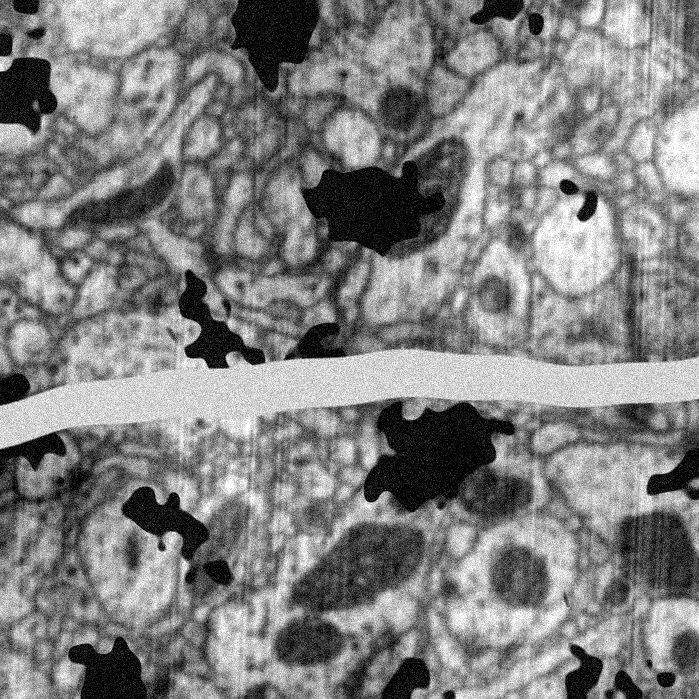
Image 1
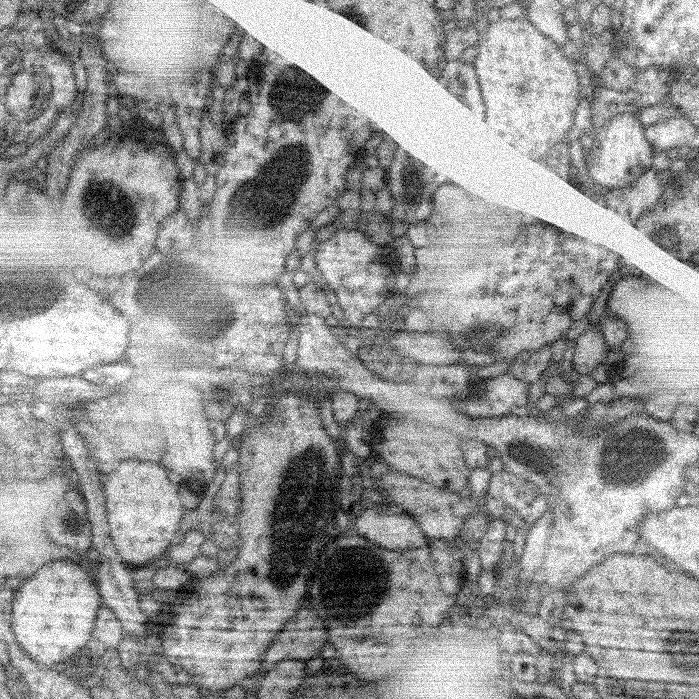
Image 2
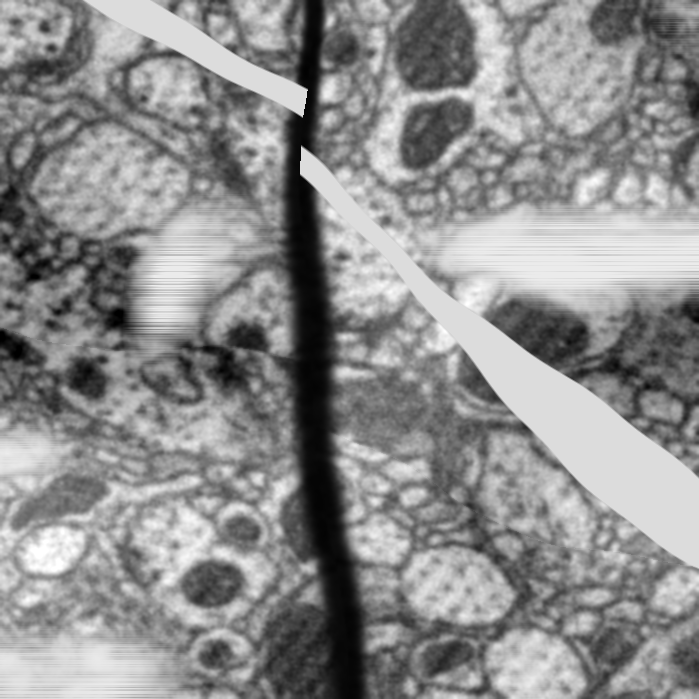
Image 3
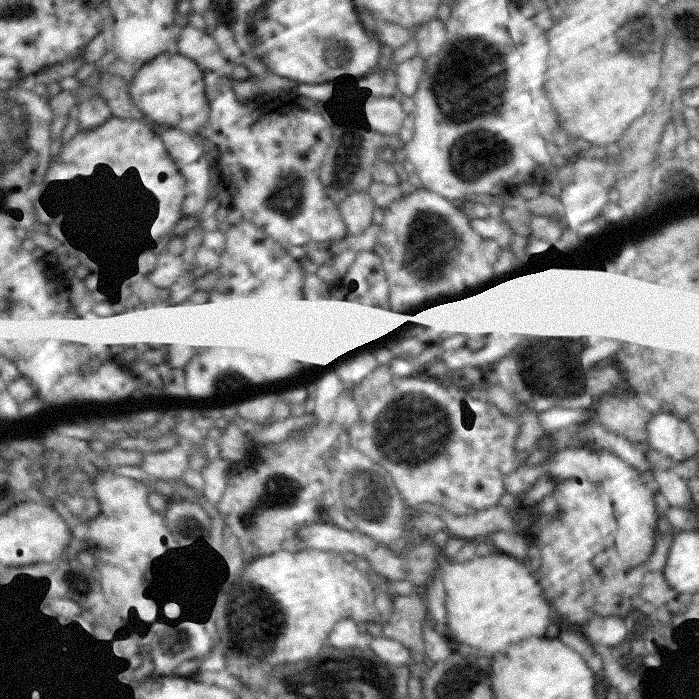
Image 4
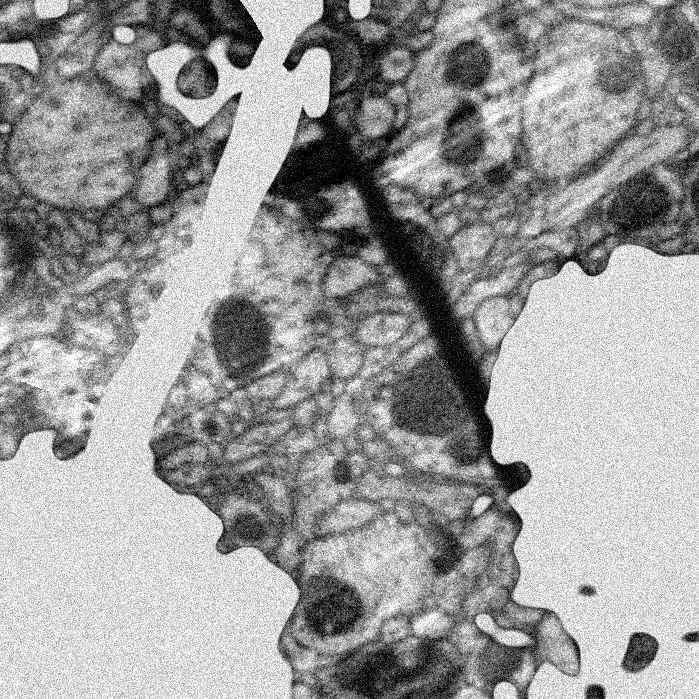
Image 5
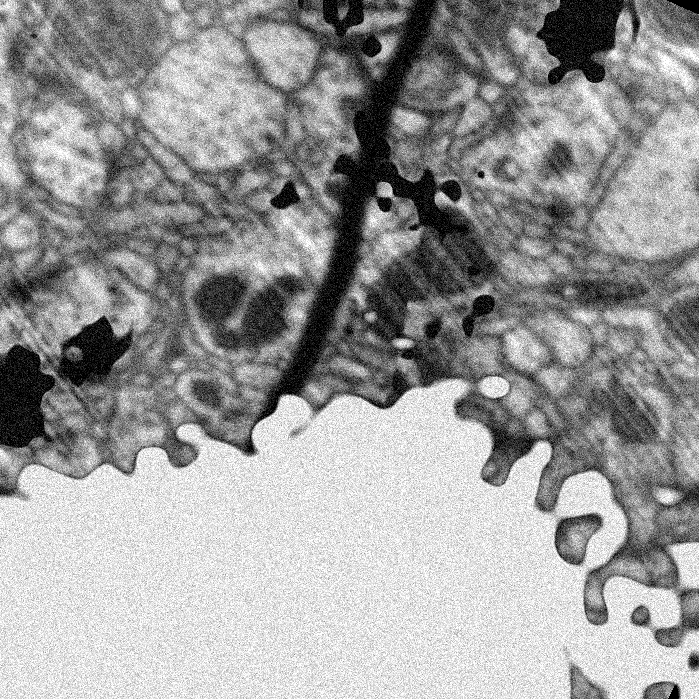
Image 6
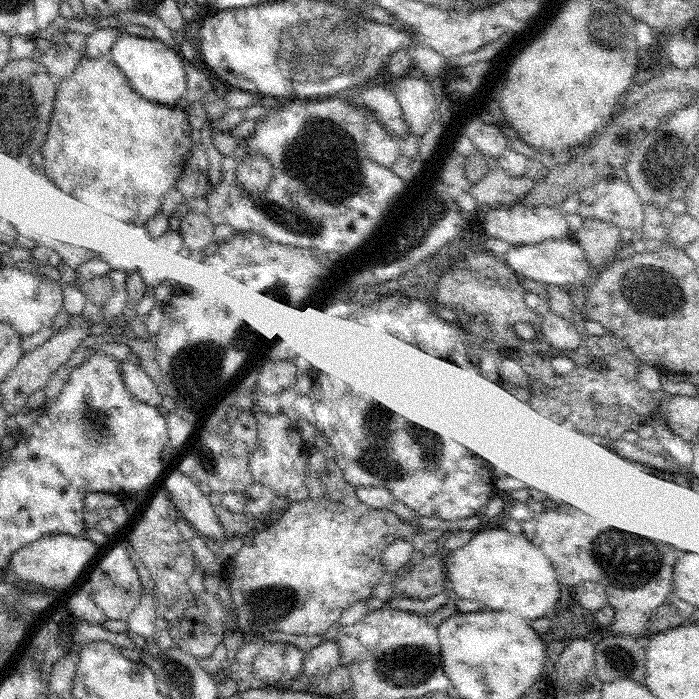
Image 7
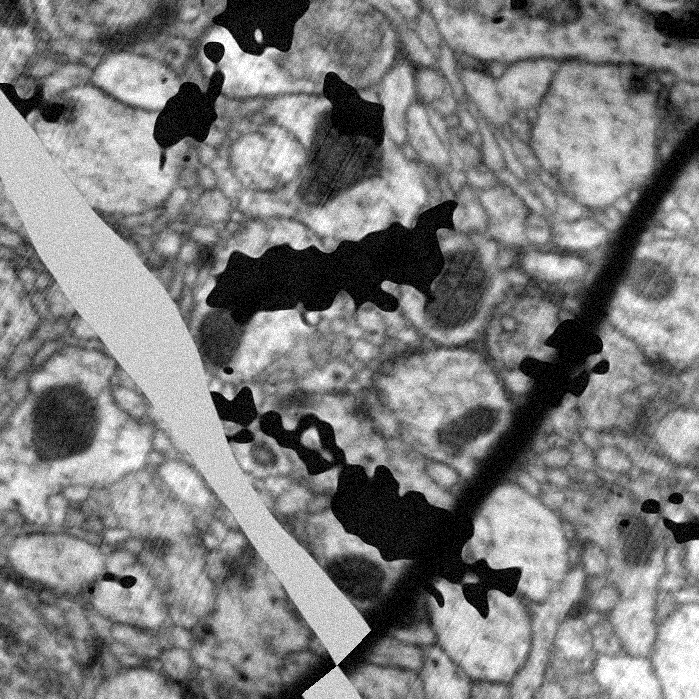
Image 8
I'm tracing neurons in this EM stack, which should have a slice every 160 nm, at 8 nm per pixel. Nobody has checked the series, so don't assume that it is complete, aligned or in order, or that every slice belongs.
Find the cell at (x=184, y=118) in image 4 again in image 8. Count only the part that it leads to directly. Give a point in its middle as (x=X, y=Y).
(x=139, y=82)

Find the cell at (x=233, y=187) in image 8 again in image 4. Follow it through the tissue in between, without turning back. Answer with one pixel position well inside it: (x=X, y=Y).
(x=271, y=161)

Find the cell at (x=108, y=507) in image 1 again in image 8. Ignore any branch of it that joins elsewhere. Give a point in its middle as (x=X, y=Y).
(x=107, y=156)

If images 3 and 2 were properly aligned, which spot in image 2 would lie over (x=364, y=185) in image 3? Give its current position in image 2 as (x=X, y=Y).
(x=494, y=416)

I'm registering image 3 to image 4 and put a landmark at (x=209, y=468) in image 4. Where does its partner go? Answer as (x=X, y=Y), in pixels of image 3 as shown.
(x=261, y=471)

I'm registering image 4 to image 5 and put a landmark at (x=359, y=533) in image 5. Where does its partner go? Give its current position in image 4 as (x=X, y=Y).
(x=300, y=548)

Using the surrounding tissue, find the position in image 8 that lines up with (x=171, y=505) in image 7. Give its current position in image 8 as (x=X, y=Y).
(x=195, y=511)

